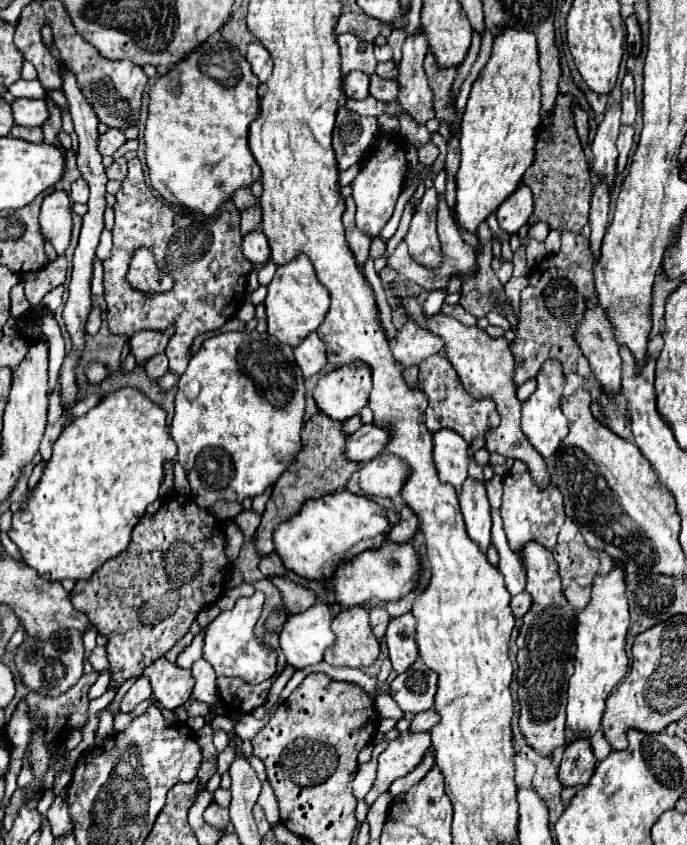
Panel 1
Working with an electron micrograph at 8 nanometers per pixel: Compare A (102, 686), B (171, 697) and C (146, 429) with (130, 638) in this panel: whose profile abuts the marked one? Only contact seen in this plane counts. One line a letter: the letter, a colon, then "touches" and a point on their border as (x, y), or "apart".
A: touches (111, 676)
B: touches (151, 664)
C: touches (118, 554)

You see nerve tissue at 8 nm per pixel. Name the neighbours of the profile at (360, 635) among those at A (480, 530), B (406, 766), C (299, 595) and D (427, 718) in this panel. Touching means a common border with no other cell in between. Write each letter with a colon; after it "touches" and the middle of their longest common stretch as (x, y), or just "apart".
A: apart
B: apart
C: apart
D: apart

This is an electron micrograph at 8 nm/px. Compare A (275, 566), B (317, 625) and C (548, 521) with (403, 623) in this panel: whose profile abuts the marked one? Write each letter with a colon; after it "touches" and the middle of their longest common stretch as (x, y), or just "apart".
A: apart
B: apart
C: apart

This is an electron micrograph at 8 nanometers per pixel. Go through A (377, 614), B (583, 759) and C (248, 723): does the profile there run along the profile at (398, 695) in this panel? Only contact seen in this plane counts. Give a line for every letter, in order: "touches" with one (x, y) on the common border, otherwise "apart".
A: apart
B: apart
C: apart

